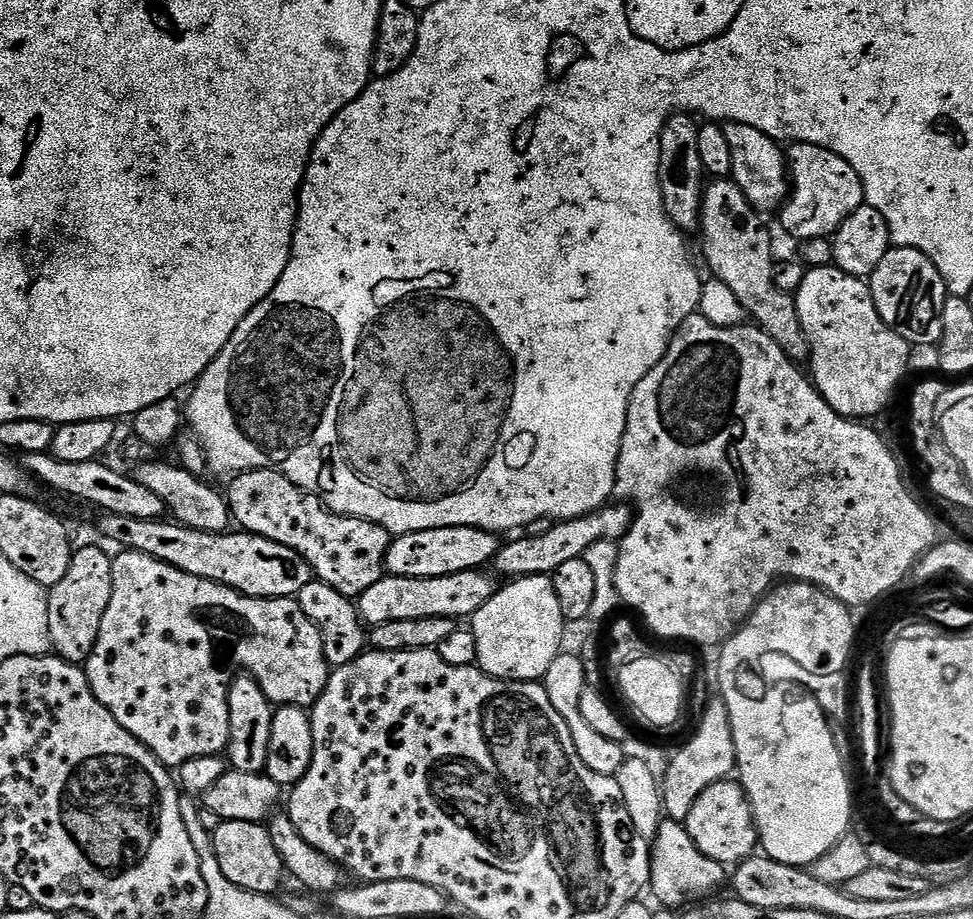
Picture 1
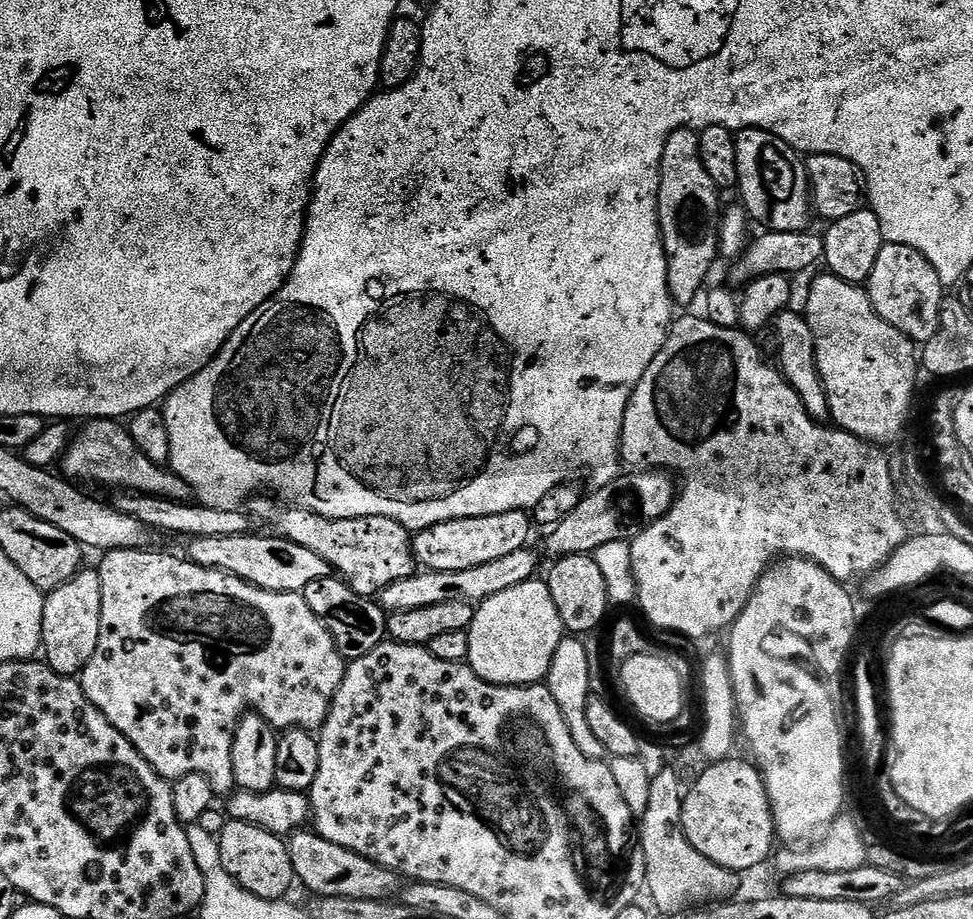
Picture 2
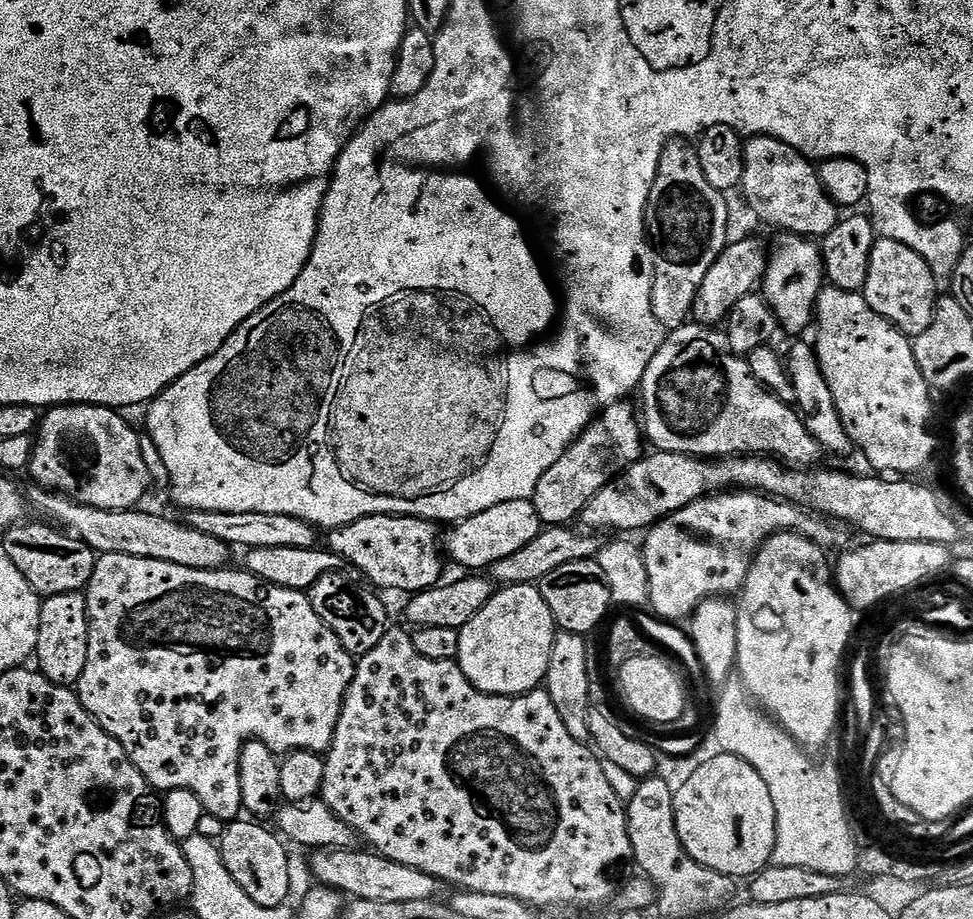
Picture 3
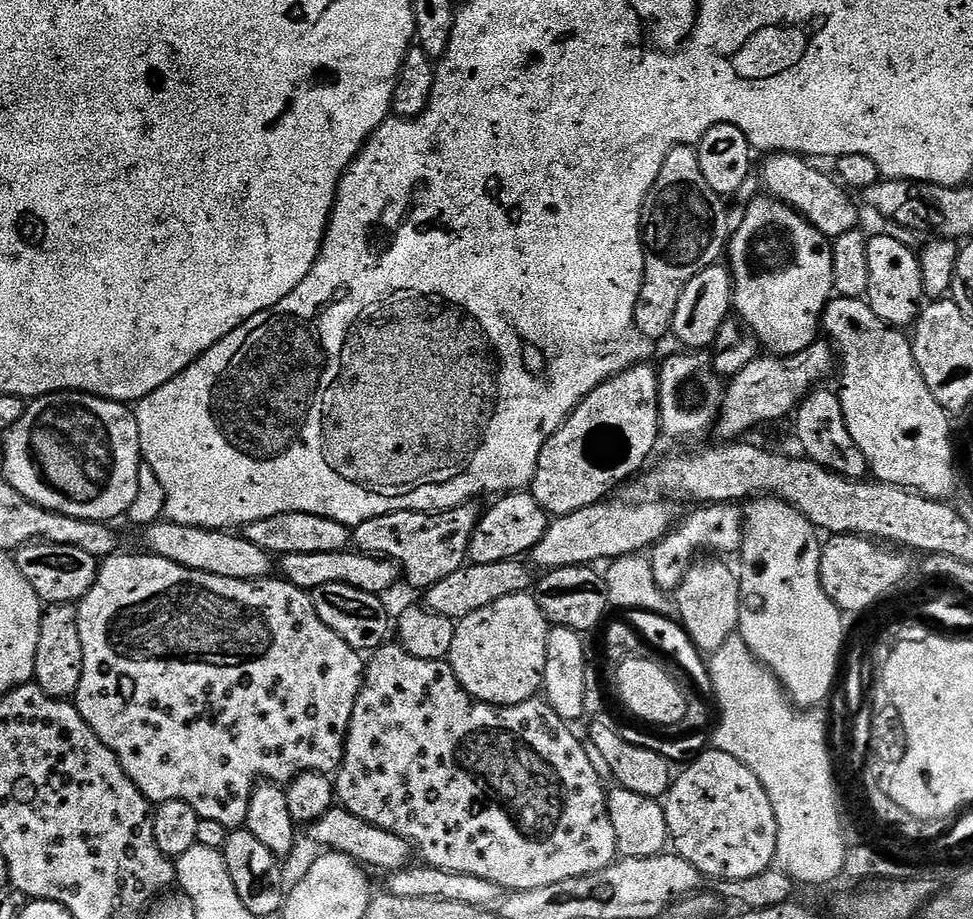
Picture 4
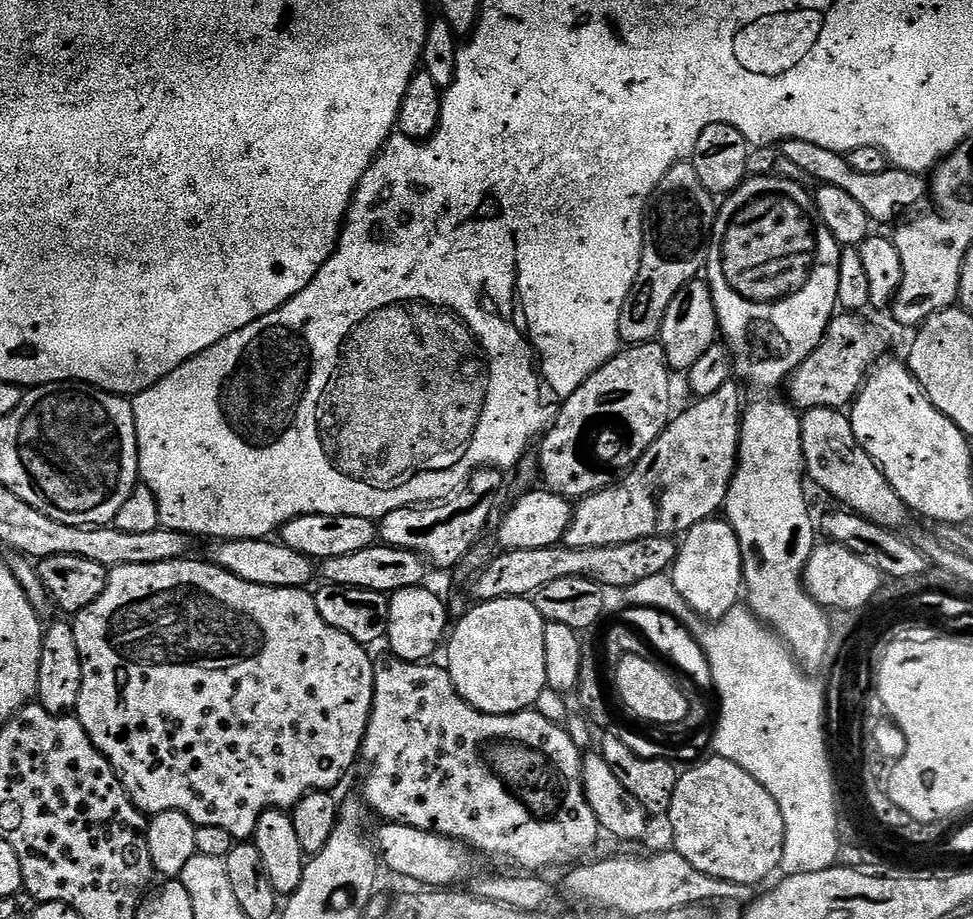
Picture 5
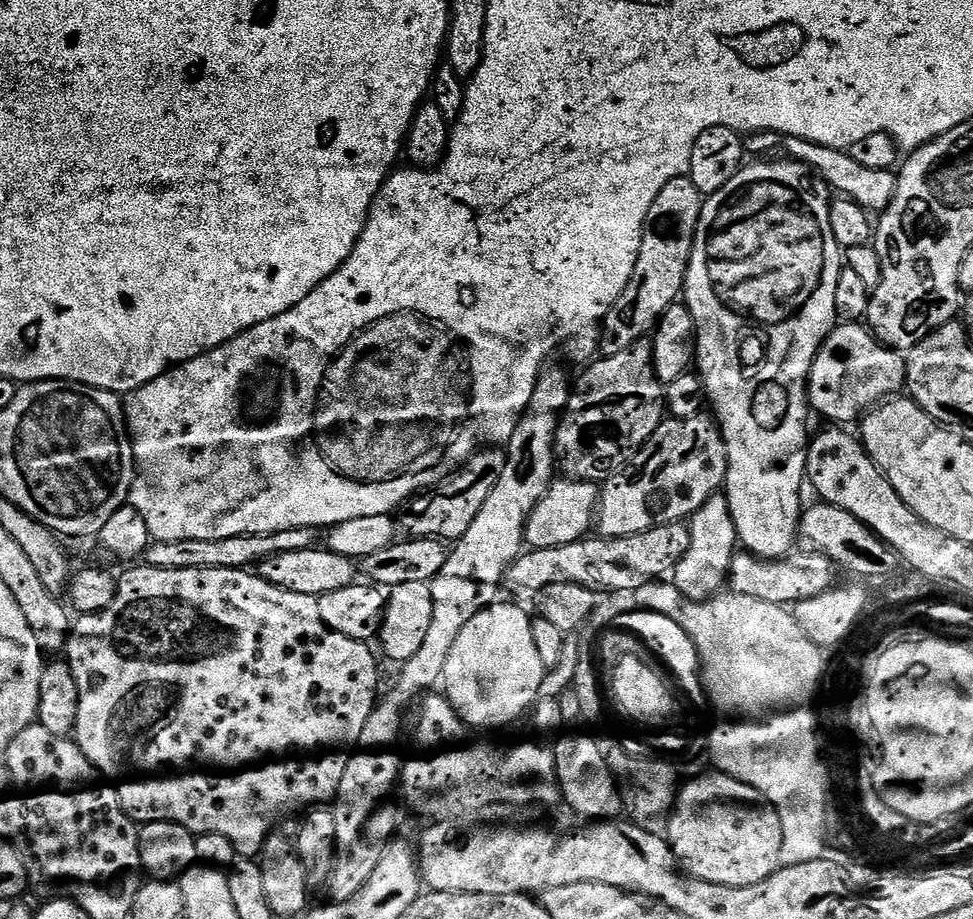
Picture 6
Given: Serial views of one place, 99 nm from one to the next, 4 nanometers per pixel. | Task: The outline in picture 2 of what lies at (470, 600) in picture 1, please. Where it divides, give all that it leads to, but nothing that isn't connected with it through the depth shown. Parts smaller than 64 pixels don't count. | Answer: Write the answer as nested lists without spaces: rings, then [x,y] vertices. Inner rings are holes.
[[[528,546],[519,548],[514,554],[506,554],[506,558],[482,562],[482,566],[470,566],[470,570],[417,571],[415,576],[402,578],[402,582],[383,588],[378,603],[388,614],[422,610],[422,606],[438,606],[438,602],[466,602],[478,606],[484,600],[494,598],[494,594],[502,594],[502,590],[510,590],[510,586],[518,586],[537,575],[536,556],[530,549]]]

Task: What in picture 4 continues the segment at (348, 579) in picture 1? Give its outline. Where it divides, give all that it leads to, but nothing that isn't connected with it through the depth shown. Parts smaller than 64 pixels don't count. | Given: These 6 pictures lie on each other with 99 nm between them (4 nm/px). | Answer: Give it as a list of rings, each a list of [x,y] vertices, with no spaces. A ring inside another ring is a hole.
[[[469,502],[451,508],[448,512],[391,512],[370,518],[366,522],[355,525],[350,532],[350,540],[355,551],[363,552],[365,556],[378,556],[399,564],[405,581],[409,580],[419,590],[427,590],[442,578],[450,578],[454,570],[463,568],[469,559],[468,547],[472,541],[472,535],[482,515],[479,503]]]

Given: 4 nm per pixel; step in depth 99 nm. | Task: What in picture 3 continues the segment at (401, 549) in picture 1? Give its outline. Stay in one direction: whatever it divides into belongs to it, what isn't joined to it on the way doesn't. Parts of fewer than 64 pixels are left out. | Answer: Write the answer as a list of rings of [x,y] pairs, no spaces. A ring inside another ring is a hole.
[[[515,500],[514,502],[502,502],[498,506],[490,506],[490,510],[482,510],[482,514],[474,514],[470,518],[466,518],[465,520],[459,521],[455,525],[456,528],[452,533],[447,533],[446,536],[446,556],[449,561],[452,560],[456,564],[461,564],[462,567],[468,568],[464,570],[488,570],[491,569],[491,566],[494,562],[502,562],[502,558],[510,558],[510,554],[516,553],[517,550],[522,550],[522,546],[526,546],[530,542],[534,542],[534,538],[539,532],[542,531],[542,525],[540,519],[538,518],[538,510],[534,510],[534,506],[532,505],[531,500]]]

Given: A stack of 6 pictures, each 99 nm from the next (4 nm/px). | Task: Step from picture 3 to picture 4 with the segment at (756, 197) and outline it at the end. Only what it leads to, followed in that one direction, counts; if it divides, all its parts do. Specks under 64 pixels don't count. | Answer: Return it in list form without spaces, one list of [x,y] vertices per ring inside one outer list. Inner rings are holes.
[[[772,154],[767,157],[764,165],[759,165],[758,176],[764,188],[773,200],[783,200],[796,211],[802,213],[818,231],[827,236],[829,241],[838,239],[842,234],[857,231],[860,220],[861,205],[852,201],[853,193],[841,186],[831,175],[819,172],[815,163],[795,154]]]

